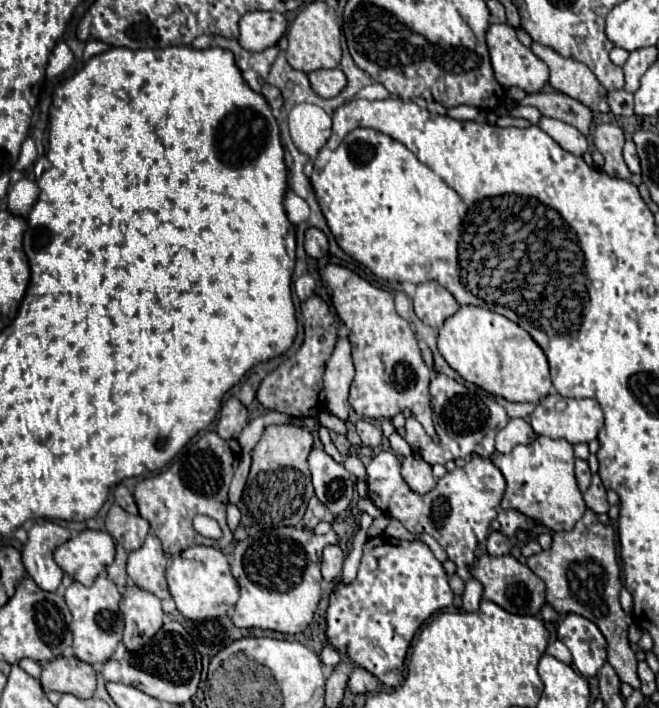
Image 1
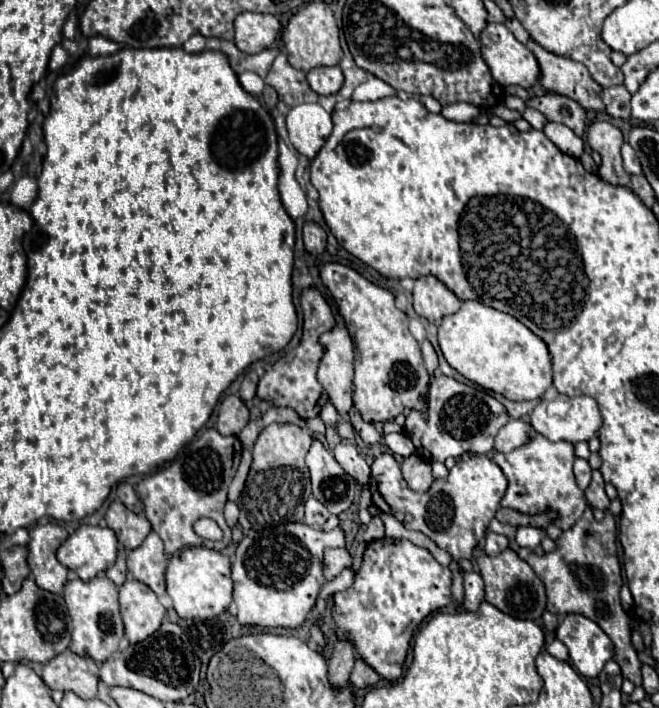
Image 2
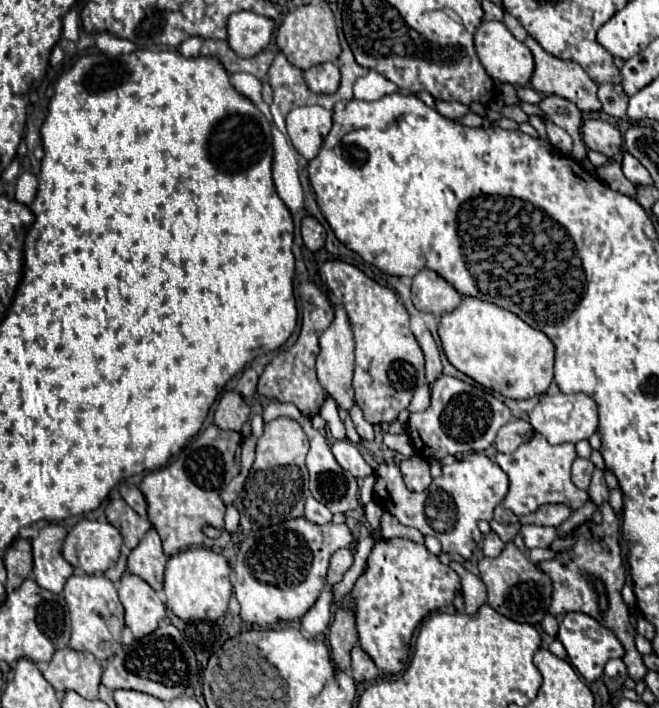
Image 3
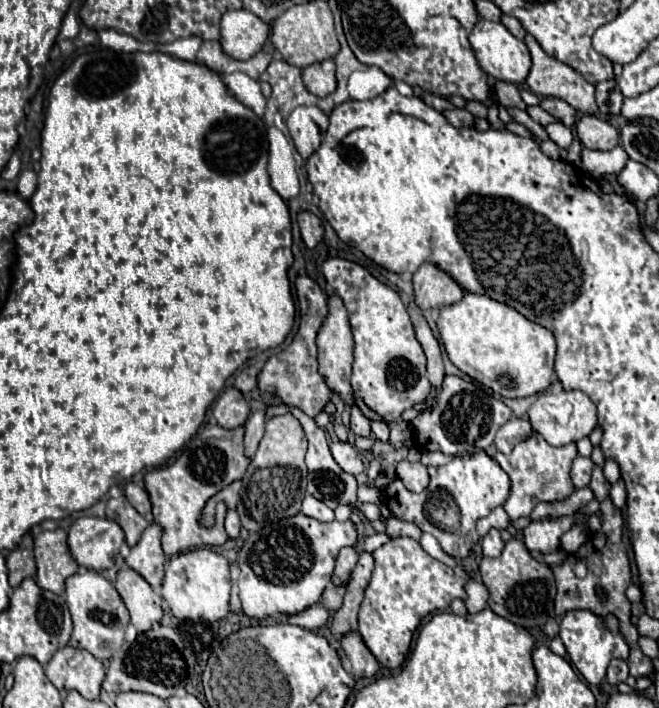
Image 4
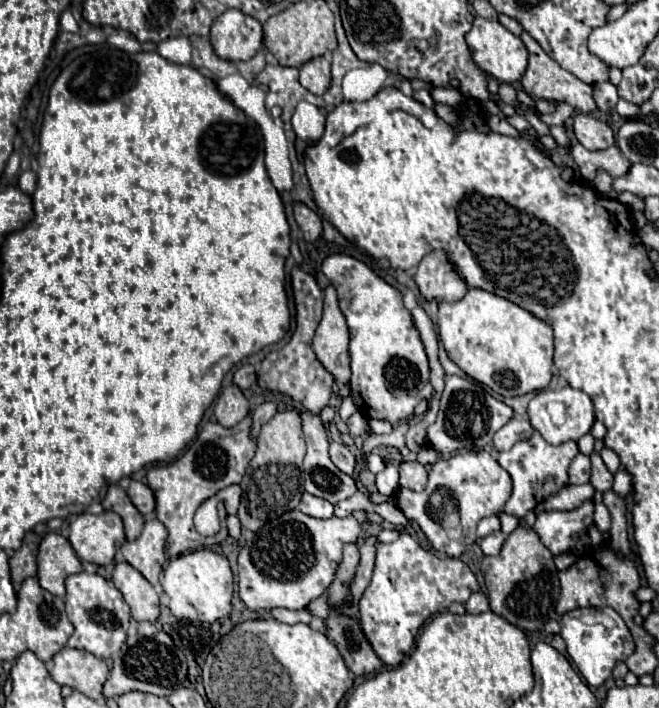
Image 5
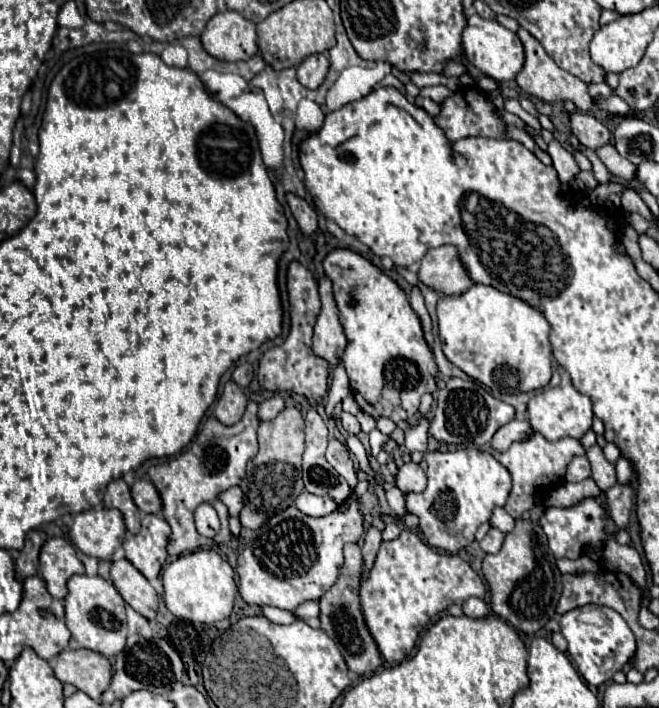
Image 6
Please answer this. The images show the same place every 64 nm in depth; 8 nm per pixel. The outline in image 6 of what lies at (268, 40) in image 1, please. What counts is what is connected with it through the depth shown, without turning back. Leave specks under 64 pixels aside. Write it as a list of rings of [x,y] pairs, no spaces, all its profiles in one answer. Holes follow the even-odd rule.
[[[220,12],[212,16],[200,34],[202,48],[224,62],[248,60],[256,54],[256,26],[238,12]]]

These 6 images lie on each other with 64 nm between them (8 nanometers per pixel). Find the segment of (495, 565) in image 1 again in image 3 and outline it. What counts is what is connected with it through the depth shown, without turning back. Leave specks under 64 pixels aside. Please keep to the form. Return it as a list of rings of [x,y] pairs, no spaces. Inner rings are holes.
[[[508,542],[502,554],[496,558],[480,558],[478,568],[480,578],[488,588],[488,604],[496,612],[522,624],[536,626],[542,622],[552,598],[552,580],[534,562],[530,562],[528,556],[520,552],[514,542]]]

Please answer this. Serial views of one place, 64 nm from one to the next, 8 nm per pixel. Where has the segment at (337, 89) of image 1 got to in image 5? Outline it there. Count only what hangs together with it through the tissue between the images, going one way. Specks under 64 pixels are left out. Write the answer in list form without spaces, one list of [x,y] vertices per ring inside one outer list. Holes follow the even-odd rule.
[[[326,56],[312,58],[300,66],[300,84],[312,94],[324,94],[330,86],[330,62]]]

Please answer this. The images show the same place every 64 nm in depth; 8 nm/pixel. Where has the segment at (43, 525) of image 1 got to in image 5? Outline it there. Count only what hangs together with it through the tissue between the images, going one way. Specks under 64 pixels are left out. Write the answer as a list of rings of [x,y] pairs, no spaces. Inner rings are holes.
[[[46,534],[38,550],[40,586],[54,596],[64,598],[64,580],[78,572],[82,572],[82,564],[70,542],[60,534]]]

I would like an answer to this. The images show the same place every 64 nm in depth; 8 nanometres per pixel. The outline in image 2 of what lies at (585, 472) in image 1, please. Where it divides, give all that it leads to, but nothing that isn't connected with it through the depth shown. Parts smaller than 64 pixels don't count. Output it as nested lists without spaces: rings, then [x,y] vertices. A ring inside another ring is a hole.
[[[576,458],[574,462],[574,476],[576,476],[576,484],[586,490],[588,484],[590,484],[590,474],[592,474],[592,468],[588,464],[588,460],[582,460],[582,458]]]

